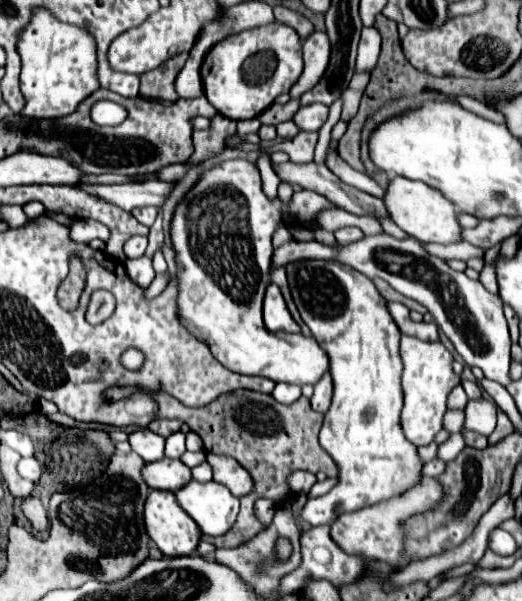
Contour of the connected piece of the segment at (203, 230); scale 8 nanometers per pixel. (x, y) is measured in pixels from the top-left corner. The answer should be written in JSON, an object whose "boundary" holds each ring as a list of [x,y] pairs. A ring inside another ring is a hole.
{"boundary":[[[241,158],[237,160],[225,160],[221,164],[215,164],[211,170],[205,170],[199,180],[193,184],[193,188],[185,194],[185,198],[177,204],[175,212],[173,212],[173,220],[171,220],[171,244],[173,244],[173,250],[175,250],[175,262],[177,262],[177,308],[179,308],[179,322],[187,328],[187,332],[191,332],[197,340],[203,340],[209,348],[211,348],[211,354],[229,370],[233,372],[239,372],[239,374],[251,374],[251,376],[265,376],[265,378],[271,378],[275,382],[289,382],[289,384],[315,384],[323,372],[327,372],[329,368],[329,358],[327,354],[319,348],[319,344],[313,340],[313,338],[307,338],[303,334],[289,334],[289,332],[269,332],[263,324],[263,314],[261,314],[261,304],[263,304],[263,294],[265,294],[265,288],[269,284],[269,262],[271,262],[271,238],[273,238],[273,232],[279,228],[279,224],[285,224],[285,222],[297,222],[297,224],[303,224],[303,226],[311,226],[315,220],[317,220],[317,214],[321,210],[327,210],[327,208],[335,208],[333,204],[329,204],[329,200],[325,196],[319,196],[317,192],[311,192],[311,190],[299,190],[291,196],[289,204],[281,202],[279,198],[271,200],[265,196],[263,192],[263,184],[261,184],[261,174],[257,170],[257,166],[253,162],[245,162]]]}

